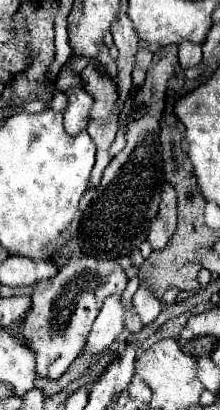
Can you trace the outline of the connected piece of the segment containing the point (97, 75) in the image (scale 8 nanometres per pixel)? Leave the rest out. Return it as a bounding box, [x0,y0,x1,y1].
[81,45,117,121]

